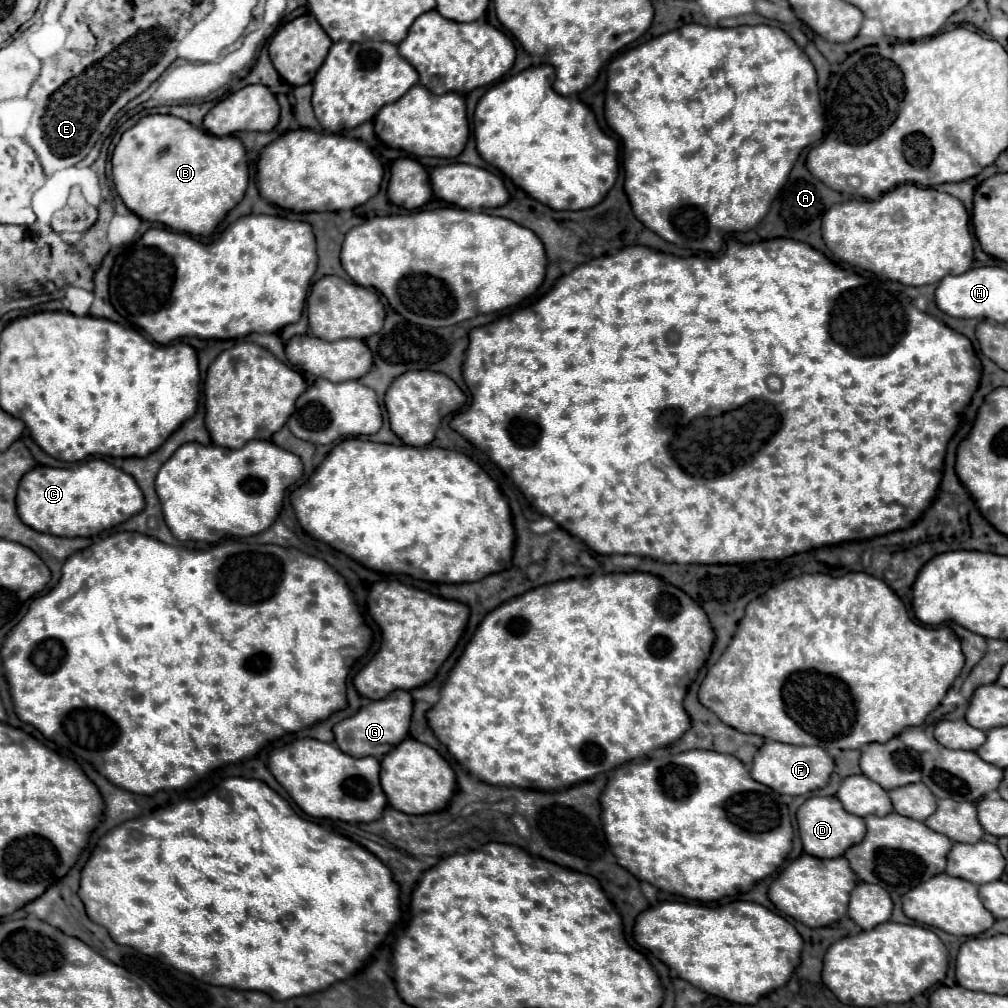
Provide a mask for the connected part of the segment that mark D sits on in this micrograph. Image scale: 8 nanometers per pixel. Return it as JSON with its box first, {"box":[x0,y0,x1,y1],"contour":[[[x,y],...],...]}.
{"box":[796,797,866,859],"contour":[[[810,797],[810,799],[806,799],[796,811],[796,821],[798,821],[804,853],[808,853],[812,857],[820,857],[820,859],[842,857],[848,847],[860,843],[866,835],[864,819],[844,811],[842,803],[836,797]]]}

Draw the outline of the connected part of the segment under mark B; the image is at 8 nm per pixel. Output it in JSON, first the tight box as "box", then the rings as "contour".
{"box":[112,115,248,237],"contour":[[[146,115],[122,133],[112,155],[112,179],[124,205],[138,217],[160,221],[174,231],[194,237],[208,237],[224,215],[242,201],[248,187],[248,163],[244,145],[236,137],[210,135],[174,115]]]}

